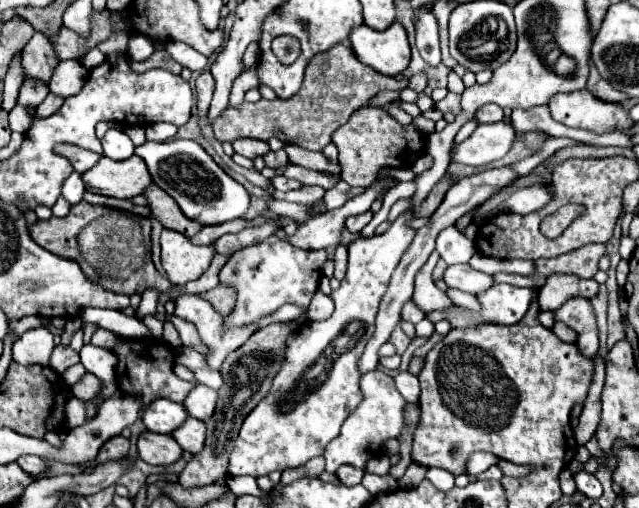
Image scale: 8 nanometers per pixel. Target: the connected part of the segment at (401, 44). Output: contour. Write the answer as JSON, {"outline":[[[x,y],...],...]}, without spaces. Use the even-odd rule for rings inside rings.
{"outline":[[[399,22],[377,32],[365,24],[355,26],[349,36],[351,50],[359,62],[371,66],[379,74],[399,76],[411,62],[411,48],[407,32]]]}

